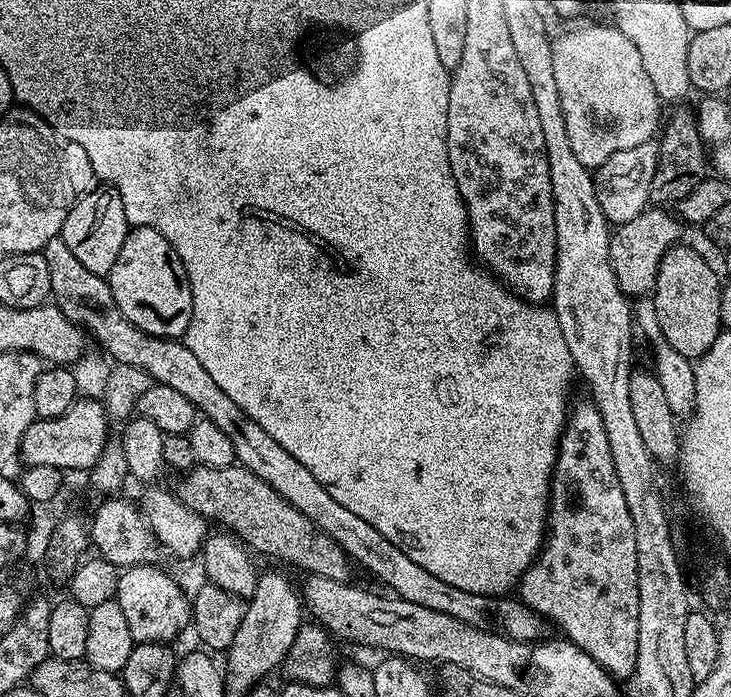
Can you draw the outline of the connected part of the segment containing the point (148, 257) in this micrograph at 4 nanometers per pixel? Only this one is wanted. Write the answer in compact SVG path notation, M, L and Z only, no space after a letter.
M145 224L133 227L106 279L121 316L138 326L138 330L151 336L165 336L167 340L183 337L192 317L190 282L182 258L178 258L174 246L158 230Z

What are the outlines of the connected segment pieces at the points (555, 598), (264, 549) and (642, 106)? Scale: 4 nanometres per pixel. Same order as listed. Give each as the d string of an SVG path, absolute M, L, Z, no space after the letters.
M585 402L571 409L564 425L564 434L560 438L560 450L556 453L556 468L552 472L552 486L548 494L548 522L546 525L546 539L540 555L518 581L520 588L519 599L523 605L532 609L545 621L553 620L561 628L563 635L577 644L594 662L602 665L614 678L620 676L631 677L636 671L638 658L638 586L636 585L636 543L634 542L634 522L630 518L630 510L626 506L626 498L622 494L622 486L618 482L618 474L614 470L614 462L610 454L610 442L606 438L606 426L602 426L602 418L598 414L595 404Z
M237 463L225 468L201 464L187 469L181 476L184 477L174 487L176 499L209 522L221 520L225 524L221 525L235 533L253 553L261 552L264 556L285 560L286 563L301 568L304 574L330 578L334 582L353 579L353 565L342 546L338 546L334 538L315 528L306 514L290 506L286 498L278 495L249 468L241 468Z
M614 26L580 28L577 32L568 32L552 40L552 58L554 79L558 82L558 98L561 99L562 114L566 120L566 135L570 137L574 158L578 158L582 166L597 170L616 151L630 150L657 135L662 101L656 95L654 82L650 82L650 74L642 70L634 42L630 42L626 34Z

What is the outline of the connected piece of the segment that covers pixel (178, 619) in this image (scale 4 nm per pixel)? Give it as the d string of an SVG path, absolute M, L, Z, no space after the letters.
M135 564L133 568L125 568L118 578L118 590L116 599L118 606L122 606L122 614L126 618L126 623L130 626L130 634L136 644L168 644L185 627L189 627L192 619L192 605L189 597L184 597L182 589L176 585L176 580L172 576L167 576L160 569L160 566L151 564Z

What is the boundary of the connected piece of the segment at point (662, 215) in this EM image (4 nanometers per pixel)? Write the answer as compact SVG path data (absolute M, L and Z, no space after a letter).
M649 206L638 214L638 218L630 218L630 222L619 225L610 236L610 262L616 275L618 286L624 295L629 298L644 298L653 291L656 284L656 271L663 255L681 239L682 224L679 219L667 207Z

